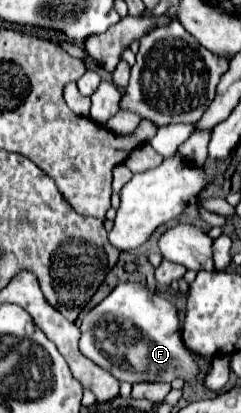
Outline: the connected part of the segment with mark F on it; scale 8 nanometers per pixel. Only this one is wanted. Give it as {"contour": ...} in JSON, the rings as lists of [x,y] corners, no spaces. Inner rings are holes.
{"contour":[[[118,284],[100,306],[90,310],[82,324],[80,350],[92,362],[112,372],[120,382],[172,382],[174,378],[192,380],[198,374],[198,364],[184,348],[178,332],[178,312],[174,304],[160,294],[152,294],[142,284]],[[108,316],[126,318],[124,324],[110,324]]]}

